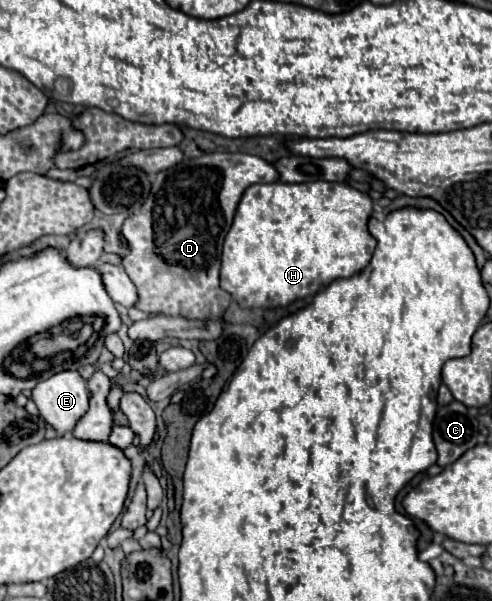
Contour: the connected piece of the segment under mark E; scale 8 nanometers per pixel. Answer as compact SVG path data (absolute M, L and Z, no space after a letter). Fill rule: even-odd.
M66 370L40 382L32 390L40 416L58 436L68 436L88 412L88 388L78 372Z

